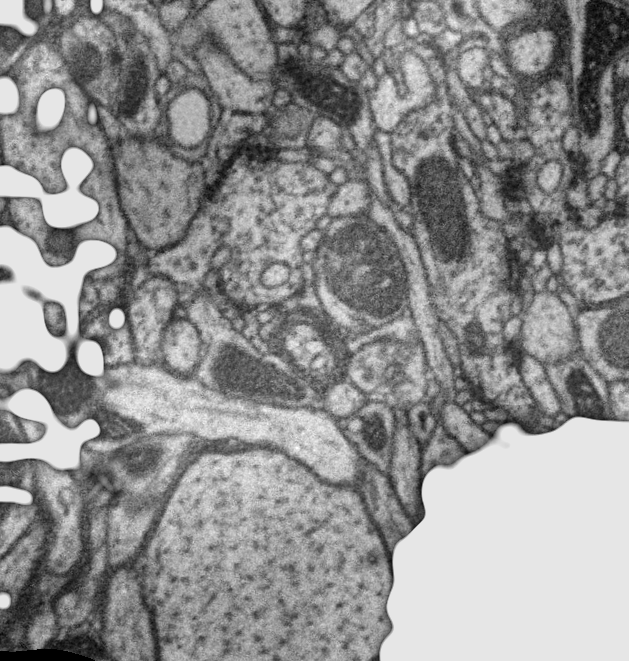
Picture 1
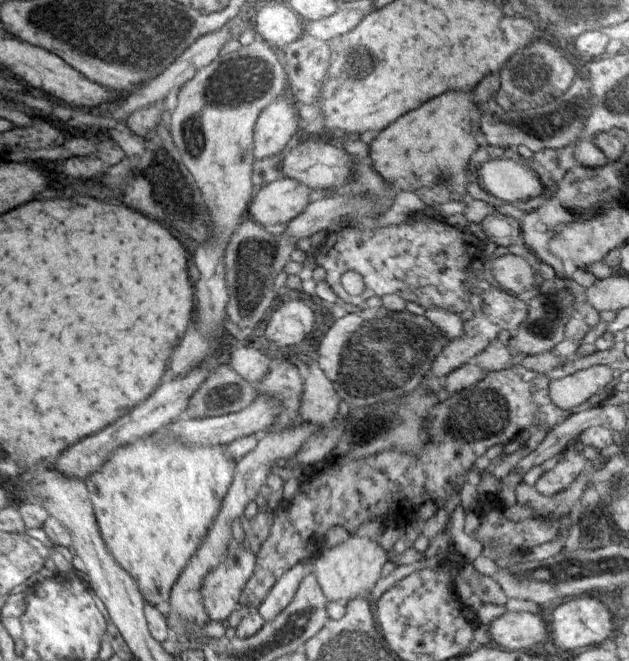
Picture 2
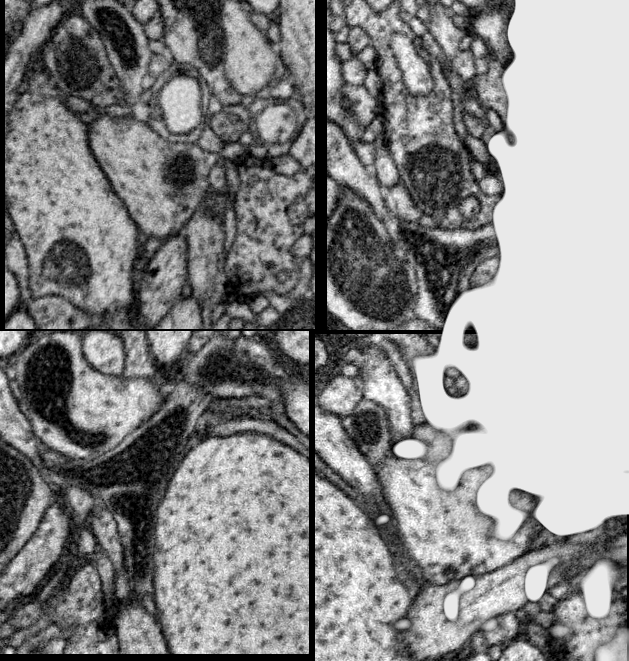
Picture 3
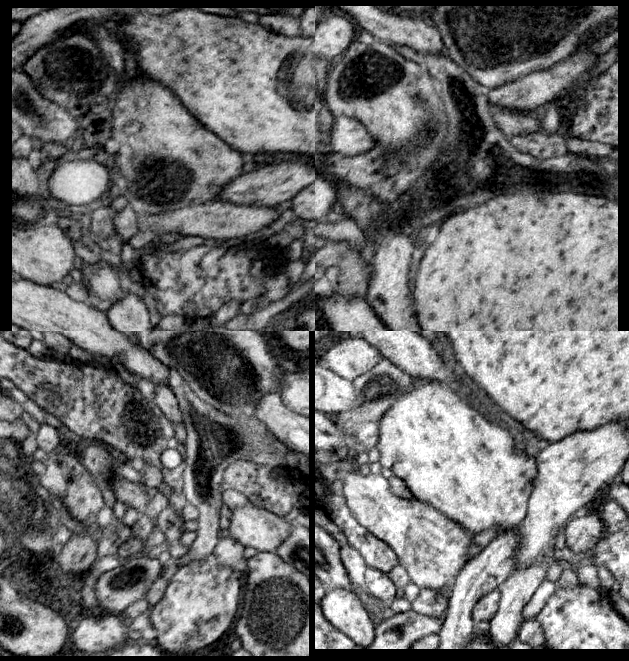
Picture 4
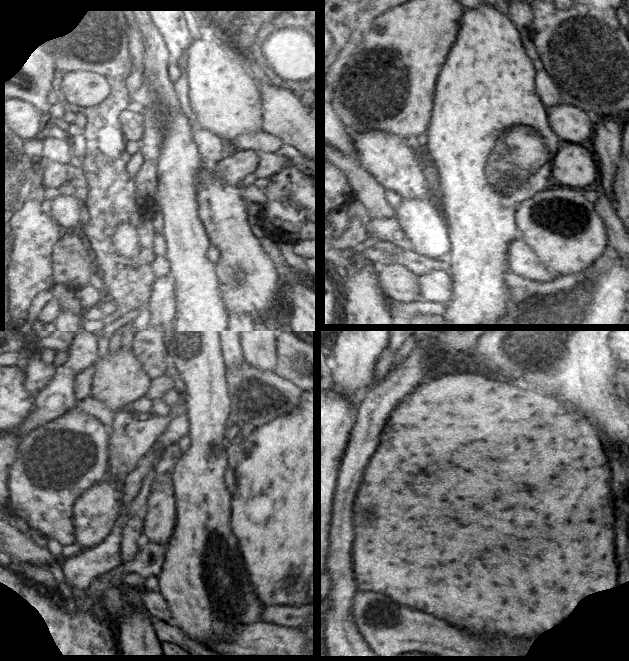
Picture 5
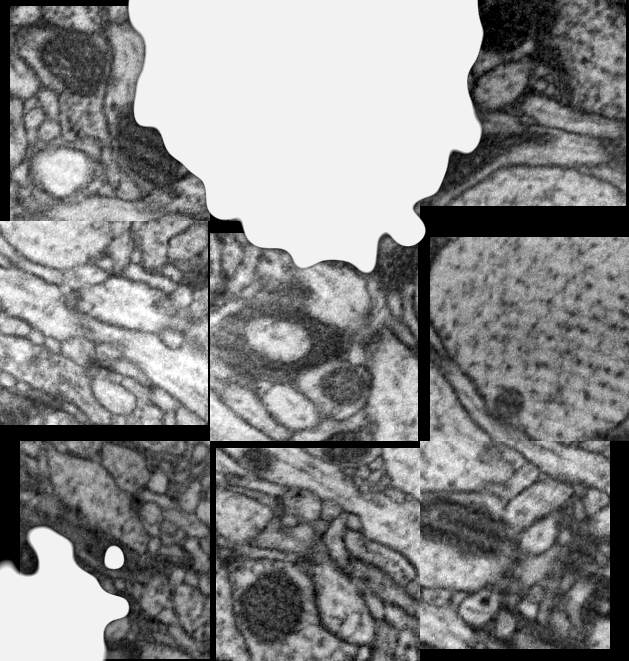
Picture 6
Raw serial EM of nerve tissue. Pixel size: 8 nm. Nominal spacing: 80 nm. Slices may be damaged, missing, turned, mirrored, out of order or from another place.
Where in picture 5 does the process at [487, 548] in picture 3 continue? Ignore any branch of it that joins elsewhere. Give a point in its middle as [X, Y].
[283, 477]

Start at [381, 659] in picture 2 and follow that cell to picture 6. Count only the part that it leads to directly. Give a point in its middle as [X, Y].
[273, 596]

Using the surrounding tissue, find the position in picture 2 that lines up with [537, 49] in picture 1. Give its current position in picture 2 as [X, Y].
[626, 505]

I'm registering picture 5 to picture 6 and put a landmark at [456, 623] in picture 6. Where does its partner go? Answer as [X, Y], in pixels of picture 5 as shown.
[153, 642]

